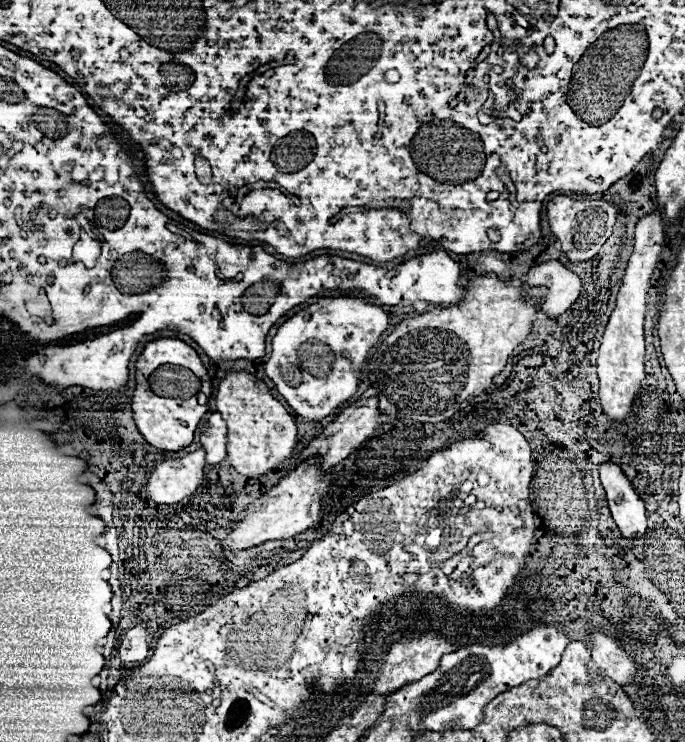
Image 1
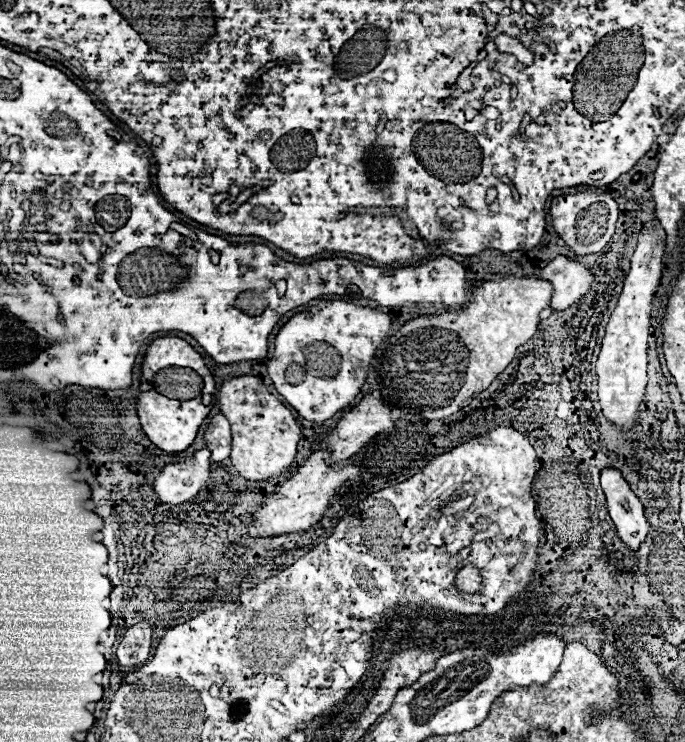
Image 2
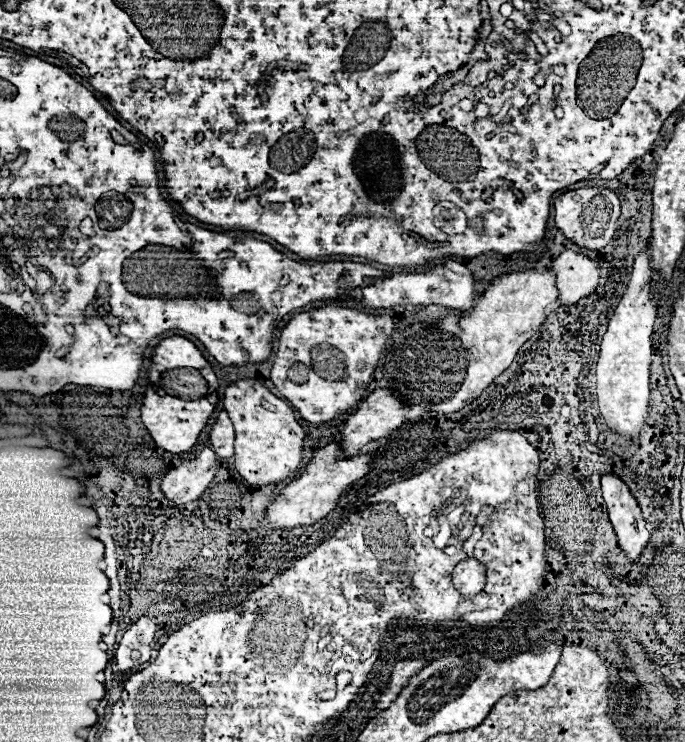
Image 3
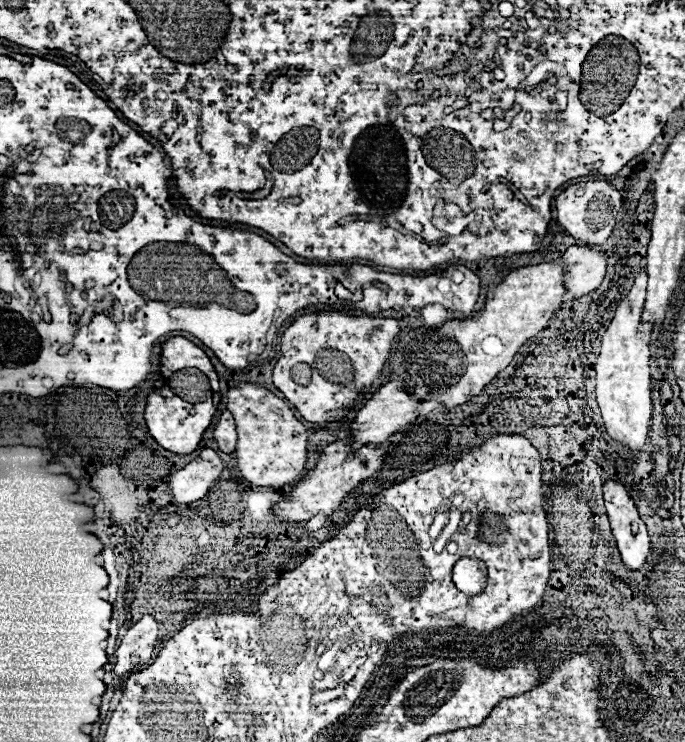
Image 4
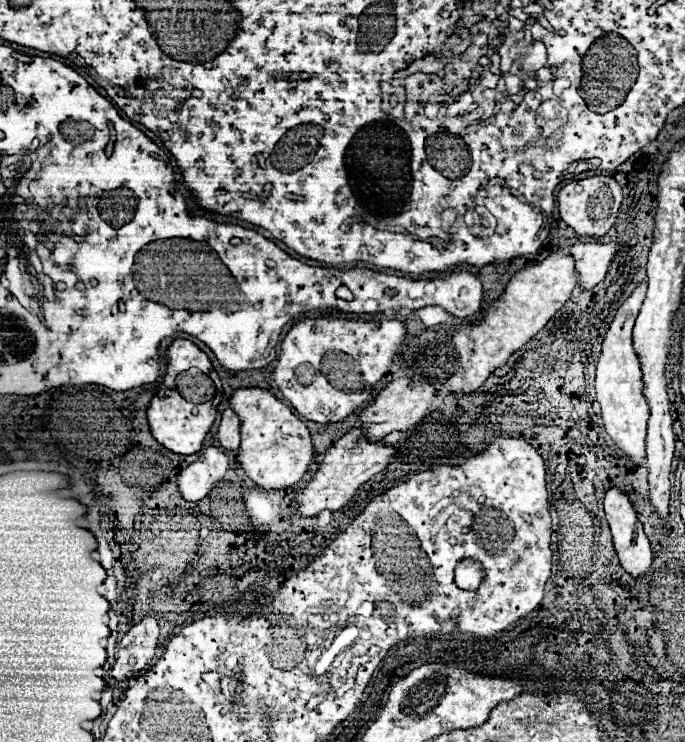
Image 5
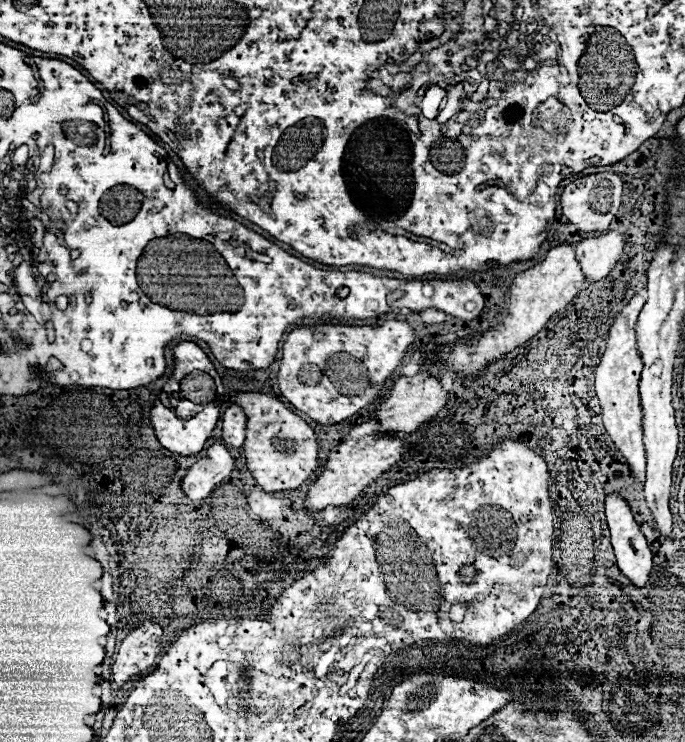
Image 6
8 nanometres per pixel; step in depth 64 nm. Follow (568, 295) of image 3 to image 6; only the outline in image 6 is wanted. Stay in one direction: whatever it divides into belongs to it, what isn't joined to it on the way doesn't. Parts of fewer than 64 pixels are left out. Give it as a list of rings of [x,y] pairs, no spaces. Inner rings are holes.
[[[608,230],[606,234],[586,238],[576,244],[576,258],[588,278],[588,282],[598,282],[618,264],[624,254],[626,234],[618,230]]]

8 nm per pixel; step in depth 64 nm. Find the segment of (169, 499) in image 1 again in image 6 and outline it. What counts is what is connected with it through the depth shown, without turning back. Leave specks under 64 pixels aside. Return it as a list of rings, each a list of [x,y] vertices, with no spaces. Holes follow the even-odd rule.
[[[214,444],[208,448],[206,456],[198,460],[182,480],[182,490],[190,500],[202,500],[212,494],[212,490],[222,484],[234,470],[234,456],[226,446]]]

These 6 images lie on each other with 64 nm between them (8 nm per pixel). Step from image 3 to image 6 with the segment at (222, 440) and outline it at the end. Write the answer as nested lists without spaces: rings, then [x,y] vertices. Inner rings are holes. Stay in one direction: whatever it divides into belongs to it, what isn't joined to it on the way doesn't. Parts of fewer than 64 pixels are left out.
[[[232,404],[224,412],[222,438],[232,448],[240,448],[244,444],[244,438],[246,438],[246,416],[244,416],[244,410],[240,406],[236,406],[236,404]]]

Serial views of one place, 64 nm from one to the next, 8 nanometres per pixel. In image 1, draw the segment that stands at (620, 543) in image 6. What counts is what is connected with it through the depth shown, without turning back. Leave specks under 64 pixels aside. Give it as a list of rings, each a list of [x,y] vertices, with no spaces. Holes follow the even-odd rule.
[[[606,462],[600,466],[600,480],[608,496],[612,518],[620,528],[622,536],[628,540],[636,536],[644,536],[648,528],[644,502],[640,500],[630,480],[624,476],[624,472],[616,464]]]

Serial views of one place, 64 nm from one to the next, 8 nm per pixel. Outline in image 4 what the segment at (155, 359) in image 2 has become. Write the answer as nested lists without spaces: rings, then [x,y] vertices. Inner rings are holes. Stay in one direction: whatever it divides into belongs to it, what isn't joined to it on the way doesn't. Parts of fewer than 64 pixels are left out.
[[[176,336],[170,338],[162,346],[162,356],[160,356],[160,374],[164,380],[168,380],[170,374],[182,370],[182,368],[196,367],[209,378],[213,392],[219,392],[219,377],[214,370],[210,358],[190,340]]]

